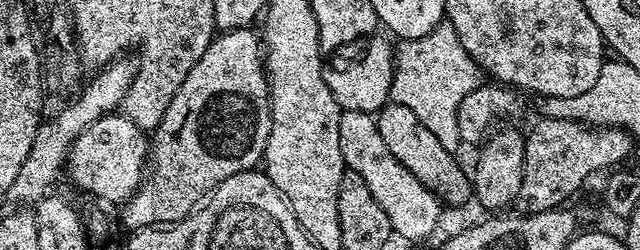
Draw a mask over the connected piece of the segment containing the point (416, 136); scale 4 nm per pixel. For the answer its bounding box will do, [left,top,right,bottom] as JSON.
[376,100,471,207]

